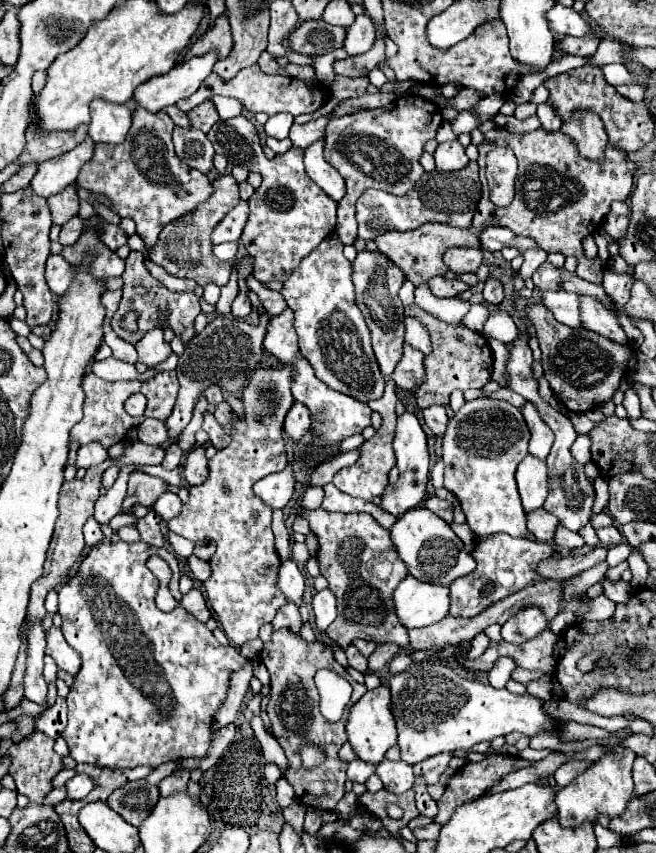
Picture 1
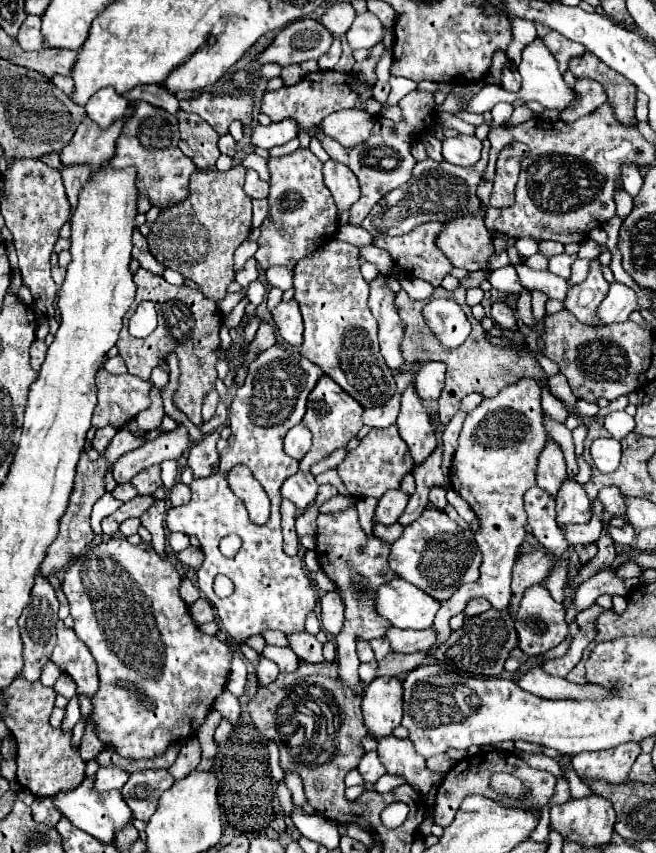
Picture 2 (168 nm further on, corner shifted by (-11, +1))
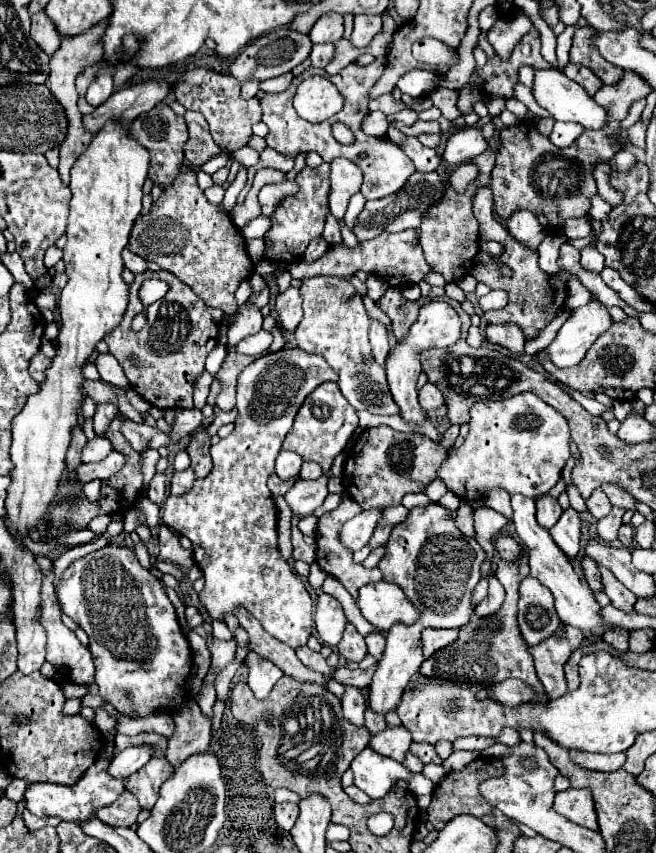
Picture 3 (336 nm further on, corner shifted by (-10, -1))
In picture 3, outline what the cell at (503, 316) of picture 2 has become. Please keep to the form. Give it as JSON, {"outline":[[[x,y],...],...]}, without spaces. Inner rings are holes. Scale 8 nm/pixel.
{"outline":[[[492,325],[492,327],[486,327],[484,337],[486,337],[488,343],[502,345],[514,355],[522,355],[524,353],[522,333],[518,333],[518,329],[514,329],[514,325]]]}

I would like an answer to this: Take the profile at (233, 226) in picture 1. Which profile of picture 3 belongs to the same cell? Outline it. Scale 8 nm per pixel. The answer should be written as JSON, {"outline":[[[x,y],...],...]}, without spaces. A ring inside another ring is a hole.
{"outline":[[[282,181],[278,185],[264,185],[260,189],[260,193],[258,193],[258,201],[262,205],[262,215],[270,217],[286,197],[292,197],[298,191],[300,189],[298,189],[298,185],[294,181]]]}

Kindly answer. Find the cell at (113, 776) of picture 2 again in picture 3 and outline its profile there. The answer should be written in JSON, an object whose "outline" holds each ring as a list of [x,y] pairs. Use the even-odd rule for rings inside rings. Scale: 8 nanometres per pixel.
{"outline":[[[132,745],[124,751],[118,751],[110,763],[110,775],[114,777],[130,777],[130,773],[136,773],[136,769],[140,769],[142,765],[146,765],[146,761],[152,757],[154,747],[152,745]]]}

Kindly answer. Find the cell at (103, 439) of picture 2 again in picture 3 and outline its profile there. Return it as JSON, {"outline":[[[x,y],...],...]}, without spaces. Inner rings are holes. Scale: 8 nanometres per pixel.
{"outline":[[[102,403],[98,405],[96,413],[94,413],[94,431],[96,435],[102,435],[102,429],[106,429],[106,425],[110,425],[108,421],[112,421],[116,417],[118,409],[114,403]]]}

